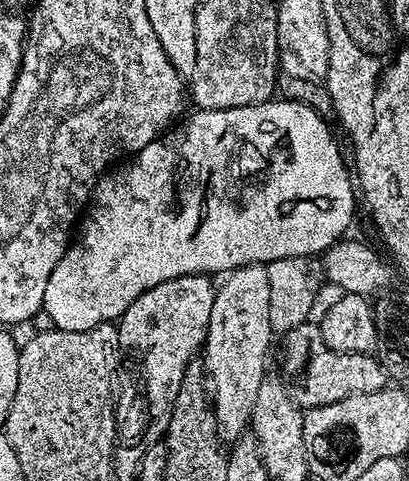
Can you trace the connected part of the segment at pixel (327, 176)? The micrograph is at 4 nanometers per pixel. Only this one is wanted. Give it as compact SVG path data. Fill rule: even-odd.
M271 97L266 102L257 105L244 105L223 111L198 109L193 113L195 115L188 116L189 114L187 114L169 133L163 133L148 145L144 145L144 149L140 149L138 154L125 165L118 165L107 170L94 184L89 204L84 211L84 218L80 223L80 230L77 232L77 235L79 234L78 240L76 240L76 235L73 242L67 246L64 257L60 257L60 261L56 261L56 269L52 269L52 277L48 277L48 285L44 289L42 311L54 322L51 324L57 330L83 331L84 329L92 329L100 323L114 323L121 319L128 309L128 305L132 305L132 301L136 301L136 297L140 297L140 293L144 293L164 281L172 281L176 277L184 277L185 275L214 277L217 276L217 271L229 273L238 267L249 267L252 263L268 265L272 261L280 261L281 259L310 257L306 255L319 256L349 232L346 230L349 229L350 222L354 219L356 183L352 178L347 156L345 159L341 149L338 148L338 139L334 136L333 129L330 128L331 124L319 117L312 109L308 109L308 105Z

